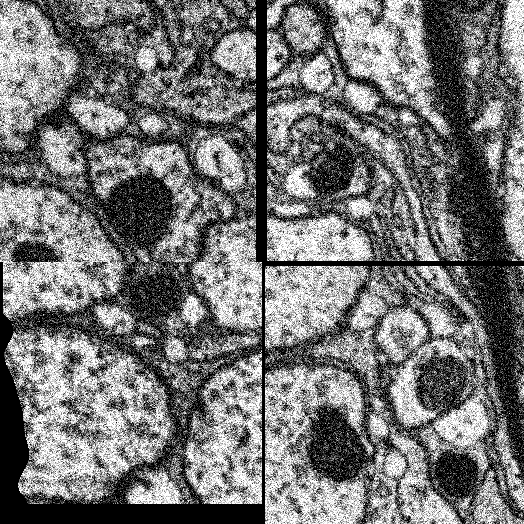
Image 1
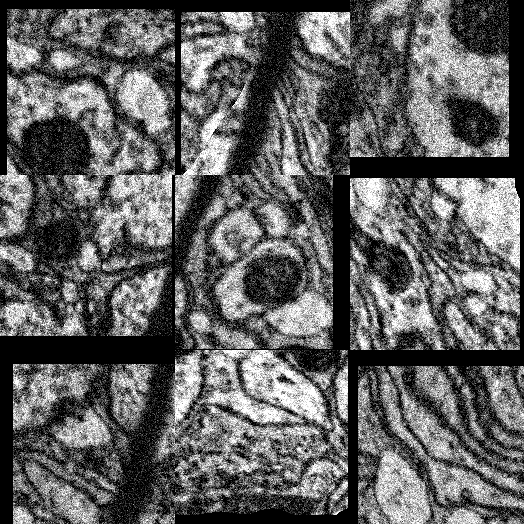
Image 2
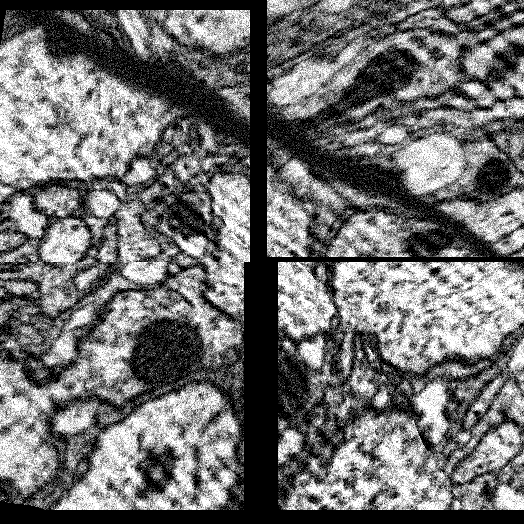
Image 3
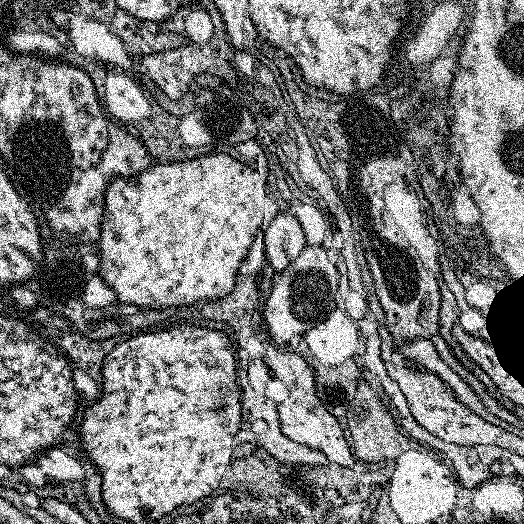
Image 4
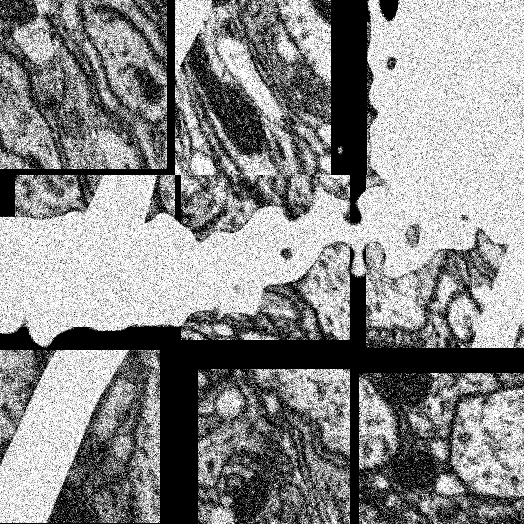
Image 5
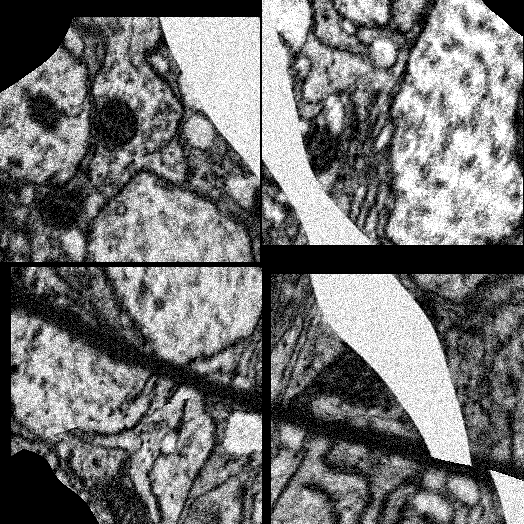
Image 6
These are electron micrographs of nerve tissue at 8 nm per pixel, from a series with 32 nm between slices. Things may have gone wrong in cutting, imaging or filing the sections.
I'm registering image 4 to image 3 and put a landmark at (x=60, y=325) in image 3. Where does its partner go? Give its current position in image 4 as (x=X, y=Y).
(x=39, y=29)

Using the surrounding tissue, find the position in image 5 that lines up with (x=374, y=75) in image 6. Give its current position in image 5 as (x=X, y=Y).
(x=239, y=422)

